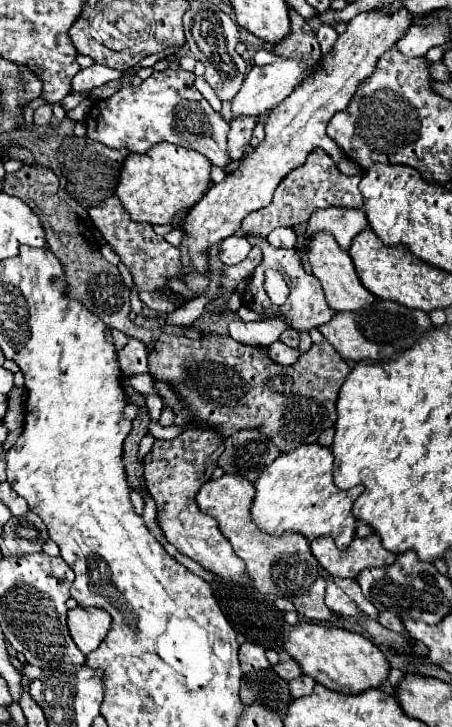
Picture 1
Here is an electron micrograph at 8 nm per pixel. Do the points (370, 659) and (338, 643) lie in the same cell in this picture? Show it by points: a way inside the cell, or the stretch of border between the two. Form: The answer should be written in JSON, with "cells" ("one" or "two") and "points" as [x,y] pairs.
{"cells":"one","points":[[354,653]]}

